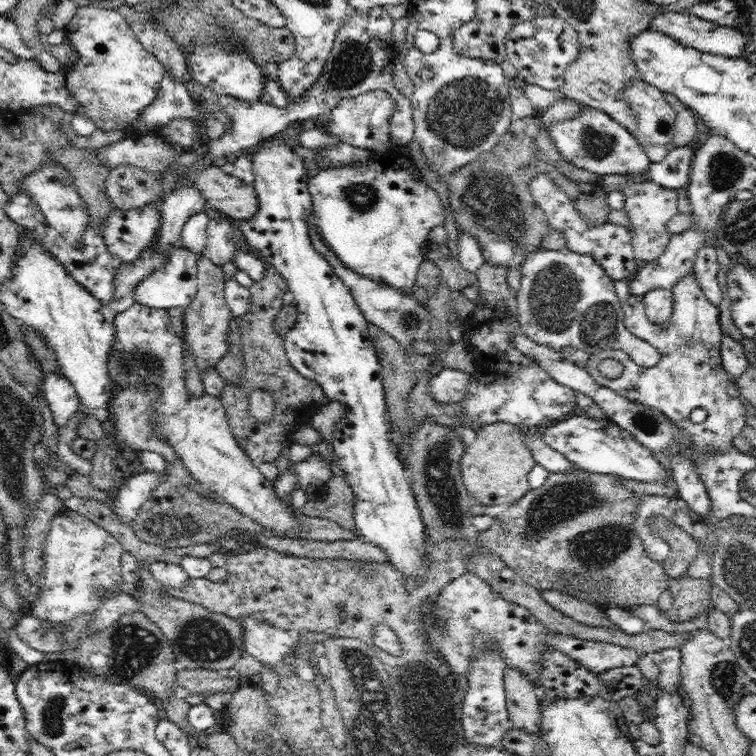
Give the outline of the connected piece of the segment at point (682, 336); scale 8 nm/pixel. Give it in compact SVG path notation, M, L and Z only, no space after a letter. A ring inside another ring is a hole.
M686 274L684 278L680 278L678 282L671 288L673 292L673 311L670 317L668 326L664 326L664 330L644 330L642 326L642 320L640 320L640 310L642 310L642 304L632 304L632 300L628 297L621 302L623 308L623 315L625 318L625 324L628 331L637 338L644 340L650 344L654 349L658 349L661 354L661 359L656 366L653 367L641 367L636 364L626 351L622 349L609 349L591 355L588 359L586 369L592 375L592 378L598 385L606 386L622 395L630 401L638 401L644 405L648 405L656 410L662 411L676 427L682 429L688 439L690 439L690 446L686 448L686 458L679 454L668 454L668 458L671 461L671 467L674 470L673 478L677 484L677 492L682 500L687 502L690 509L695 510L697 513L701 513L702 518L706 518L710 508L710 497L706 492L704 483L700 481L696 469L689 461L689 456L692 453L697 453L700 449L718 449L720 451L727 451L728 447L731 447L734 436L740 434L744 424L746 424L746 410L742 400L736 398L733 395L726 393L726 386L728 384L729 374L723 367L721 361L721 340L724 336L722 326L719 324L719 307L713 305L712 302L706 297L706 293L700 289L698 281L694 277L694 274ZM603 358L614 358L618 362L622 363L623 371L620 377L617 379L610 379L605 377L598 371L598 364ZM694 408L704 408L707 412L707 418L702 423L694 423L690 421L690 412Z

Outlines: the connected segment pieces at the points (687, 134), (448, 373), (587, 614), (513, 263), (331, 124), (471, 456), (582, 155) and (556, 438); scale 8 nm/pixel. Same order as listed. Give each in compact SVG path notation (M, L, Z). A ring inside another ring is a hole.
M663 93L668 104L676 109L675 131L670 147L689 146L699 132L696 112L672 93Z
M444 367L431 378L430 391L436 401L444 403L461 402L466 396L472 374L466 371Z
M541 589L539 593L552 608L559 610L562 614L568 615L578 622L610 629L617 628L609 619L606 610L594 605L594 603L570 597L566 593L560 593L559 589Z
M540 117L512 120L500 142L492 150L480 154L471 163L447 174L445 183L450 190L450 210L459 233L469 233L480 243L484 261L492 265L518 269L530 252L540 248L550 227L544 212L530 191L531 178L536 173L548 173L557 186L563 188L580 218L592 226L606 223L611 211L604 186L573 181L564 176L553 163L541 162L534 138L541 128Z
M374 89L355 97L343 98L326 117L327 130L339 141L374 152L390 150L390 118L396 112L396 101L384 89Z
M504 421L493 422L478 428L474 441L465 448L460 459L463 483L474 502L482 506L511 504L530 490L528 474L535 460L531 450L524 444L521 427Z
M584 105L580 116L562 120L547 130L554 145L560 151L561 158L600 176L620 174L642 180L651 164L638 139L620 126L620 123L612 120L603 110Z
M571 414L552 424L540 427L544 441L561 452L576 467L596 474L616 474L622 479L654 483L665 480L667 470L653 457L653 452L636 442L630 432L616 424L610 417L590 418Z

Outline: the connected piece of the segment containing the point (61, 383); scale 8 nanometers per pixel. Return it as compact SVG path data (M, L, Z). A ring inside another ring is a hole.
M46 373L42 390L51 409L54 424L58 428L64 426L79 408L80 397L72 383L60 373Z

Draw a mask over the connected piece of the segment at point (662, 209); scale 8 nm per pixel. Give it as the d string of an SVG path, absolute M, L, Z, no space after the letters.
M646 180L628 183L628 186L624 186L621 192L626 197L623 209L626 210L628 221L635 229L635 232L632 233L632 248L635 258L646 262L655 261L658 256L664 254L664 250L672 238L672 233L666 230L666 224L678 213L678 192Z

